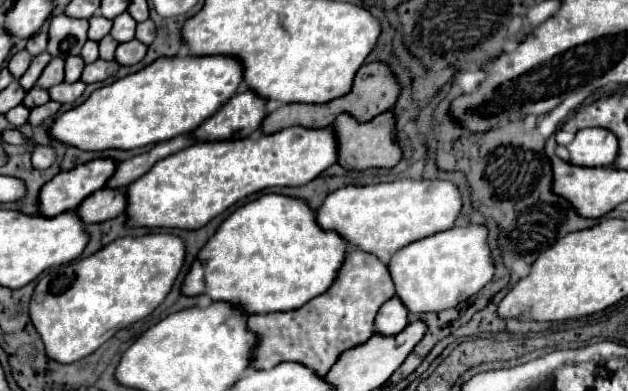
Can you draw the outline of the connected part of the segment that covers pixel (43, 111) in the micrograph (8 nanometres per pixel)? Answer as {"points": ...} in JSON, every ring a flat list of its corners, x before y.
{"points":[[50,100,48,104,42,104,42,106,36,106,36,108,32,108,32,110,30,110,28,124,38,126,40,122,44,122,44,120,46,120,46,118,50,118,50,116,54,116,56,112,58,112,58,102]]}

